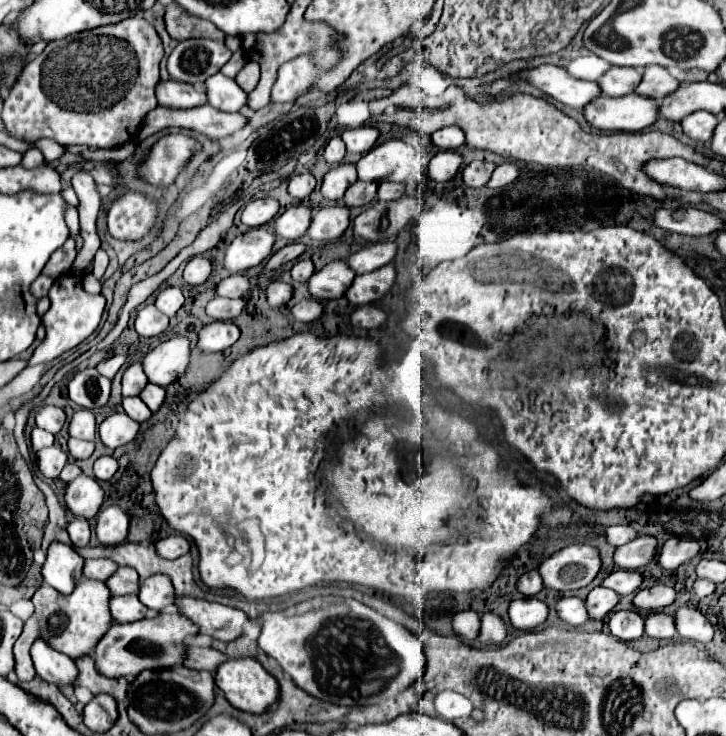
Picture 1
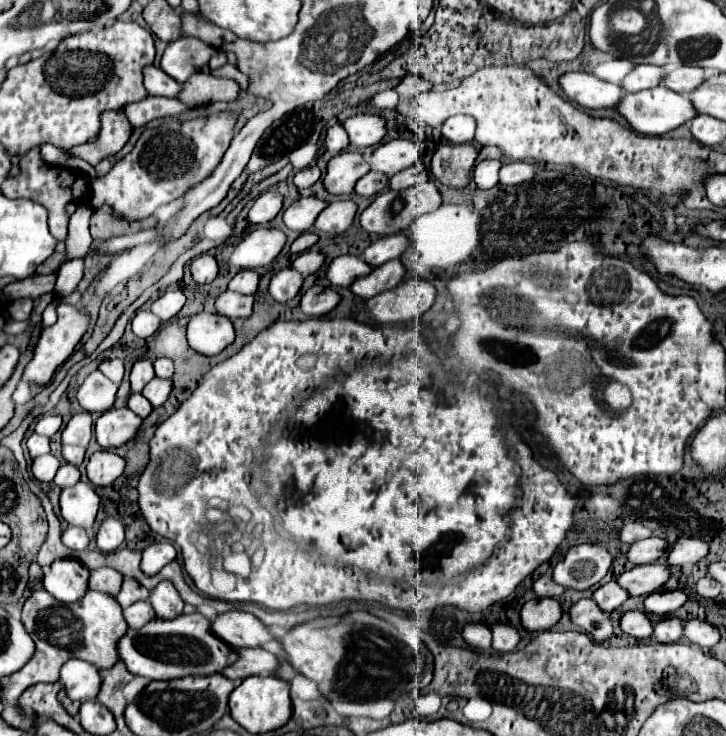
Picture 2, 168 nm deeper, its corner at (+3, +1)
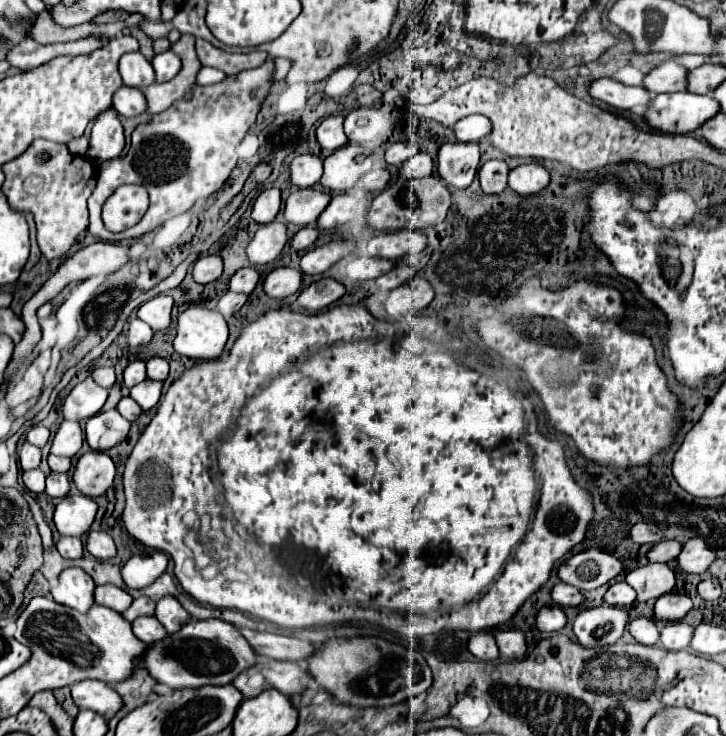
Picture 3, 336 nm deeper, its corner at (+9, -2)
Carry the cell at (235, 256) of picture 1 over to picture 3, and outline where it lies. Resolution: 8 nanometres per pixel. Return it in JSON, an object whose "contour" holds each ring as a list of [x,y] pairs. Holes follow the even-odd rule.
{"contour":[[[273,221],[261,225],[251,243],[247,245],[247,259],[251,265],[273,263],[285,243],[287,243],[287,229],[283,223]]]}

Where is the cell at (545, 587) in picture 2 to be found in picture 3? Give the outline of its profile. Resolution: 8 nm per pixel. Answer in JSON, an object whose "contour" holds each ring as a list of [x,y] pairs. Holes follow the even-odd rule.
{"contour":[[[557,583],[553,589],[551,589],[551,599],[557,603],[557,605],[571,605],[571,607],[575,607],[575,605],[579,605],[579,603],[583,603],[583,595],[579,593],[579,589],[575,589],[575,587],[571,587],[571,585],[567,585],[567,583]]]}

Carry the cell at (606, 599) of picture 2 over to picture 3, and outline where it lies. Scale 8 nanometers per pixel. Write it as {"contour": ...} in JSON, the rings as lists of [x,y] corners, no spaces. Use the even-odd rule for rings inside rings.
{"contour":[[[617,581],[607,589],[607,593],[603,595],[603,601],[607,605],[627,607],[627,605],[631,605],[635,601],[635,591],[625,581]]]}

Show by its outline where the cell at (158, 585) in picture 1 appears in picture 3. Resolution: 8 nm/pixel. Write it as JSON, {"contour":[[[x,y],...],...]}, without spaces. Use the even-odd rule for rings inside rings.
{"contour":[[[165,595],[155,605],[155,617],[167,629],[167,633],[175,633],[181,625],[185,625],[185,619],[189,619],[189,613],[185,613],[185,609],[175,597]]]}

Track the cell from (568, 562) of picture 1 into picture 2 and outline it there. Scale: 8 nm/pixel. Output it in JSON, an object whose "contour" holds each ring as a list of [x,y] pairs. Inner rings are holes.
{"contour":[[[577,544],[553,568],[553,580],[565,588],[587,590],[611,568],[611,554],[599,544]]]}

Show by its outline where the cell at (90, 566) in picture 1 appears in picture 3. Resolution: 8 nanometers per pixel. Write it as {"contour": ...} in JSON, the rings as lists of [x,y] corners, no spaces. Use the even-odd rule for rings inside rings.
{"contour":[[[97,585],[93,595],[95,595],[95,603],[105,605],[105,607],[117,611],[117,613],[125,611],[133,601],[133,597],[117,585]]]}

